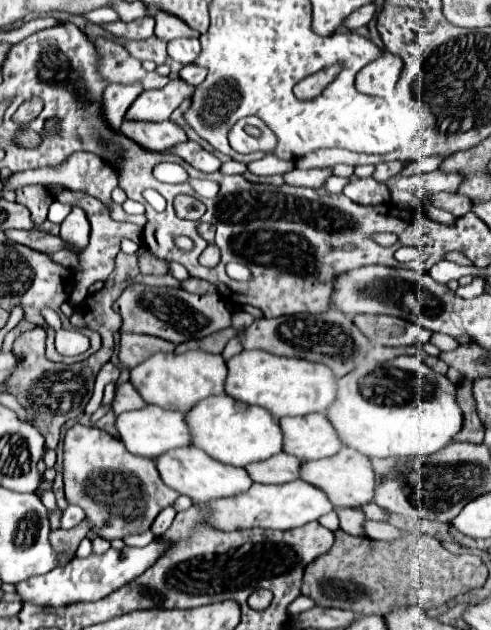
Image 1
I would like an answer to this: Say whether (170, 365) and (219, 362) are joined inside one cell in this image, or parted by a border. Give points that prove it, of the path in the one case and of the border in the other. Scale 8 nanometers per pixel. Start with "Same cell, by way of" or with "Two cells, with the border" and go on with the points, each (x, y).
Same cell, by way of (194, 363)

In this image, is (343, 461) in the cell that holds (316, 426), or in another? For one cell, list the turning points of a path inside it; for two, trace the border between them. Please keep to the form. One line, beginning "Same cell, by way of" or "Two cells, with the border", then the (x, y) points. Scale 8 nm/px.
Two cells, with the border (301, 462), (324, 459), (325, 457), (332, 457), (335, 453), (338, 453), (344, 447)

